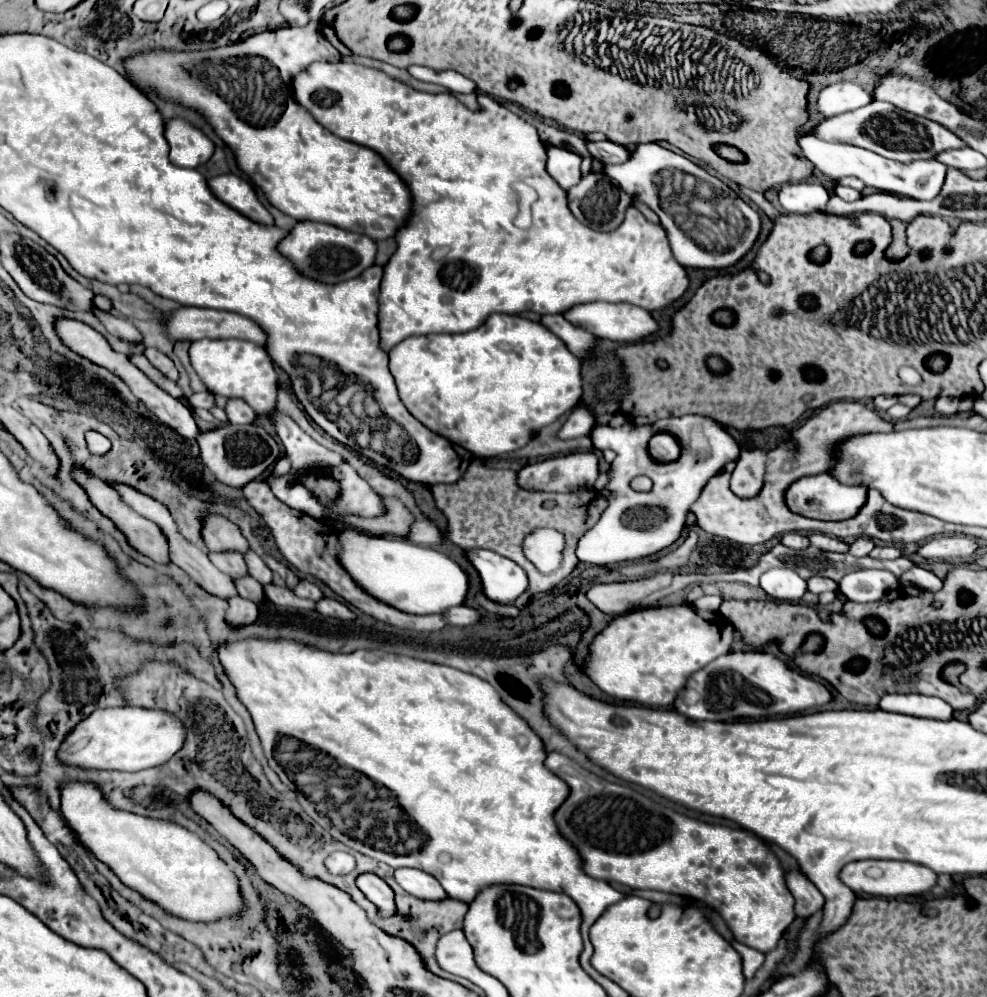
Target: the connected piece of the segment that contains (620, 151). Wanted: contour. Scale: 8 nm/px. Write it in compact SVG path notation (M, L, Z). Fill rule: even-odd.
M586 140L586 148L592 154L592 158L600 160L602 164L620 164L630 158L630 152L624 146L618 146L610 140L606 140L606 142Z

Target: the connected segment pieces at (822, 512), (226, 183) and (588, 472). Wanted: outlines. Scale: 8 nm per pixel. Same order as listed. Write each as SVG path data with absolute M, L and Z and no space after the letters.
M822 472L818 476L806 476L800 478L788 488L786 504L794 514L814 518L814 520L826 520L826 522L838 522L838 520L850 520L854 518L860 508L866 504L868 488L864 484L844 484L830 472Z
M220 174L216 178L210 178L208 186L212 188L212 192L216 192L216 196L220 200L224 200L224 204L230 204L232 208L236 208L240 214L248 216L250 220L256 220L256 222L268 224L268 226L274 224L272 214L258 200L254 188L248 186L248 182L244 182L240 176Z
M594 452L558 456L558 460L528 464L518 472L522 488L544 492L576 492L580 488L592 488L596 478L598 456Z

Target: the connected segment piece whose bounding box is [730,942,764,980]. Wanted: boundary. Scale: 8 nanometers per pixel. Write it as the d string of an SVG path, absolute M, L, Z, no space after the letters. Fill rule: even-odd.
M730 942L730 944L732 944L732 948L736 948L736 952L742 956L746 980L754 978L754 972L756 972L756 970L762 966L762 962L764 962L764 954L758 952L758 950L752 950L752 948L748 948L748 946L740 944L740 942Z

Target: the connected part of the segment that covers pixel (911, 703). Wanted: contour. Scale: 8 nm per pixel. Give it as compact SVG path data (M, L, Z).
M886 694L880 698L878 706L888 712L910 714L920 718L936 718L936 720L950 720L954 712L952 706L942 698L924 694Z

